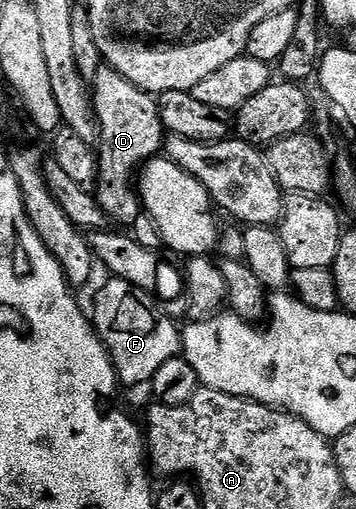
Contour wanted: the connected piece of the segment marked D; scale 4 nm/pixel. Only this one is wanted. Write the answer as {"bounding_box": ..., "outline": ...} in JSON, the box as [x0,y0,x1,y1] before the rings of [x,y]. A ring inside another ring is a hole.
{"bounding_box":[89,63,165,227],"outline":[[[103,63],[100,64],[99,70],[97,71],[93,80],[89,83],[91,90],[91,105],[95,108],[95,124],[97,126],[97,156],[99,162],[97,163],[97,179],[95,180],[94,195],[97,199],[97,203],[101,207],[101,211],[107,216],[108,222],[114,223],[119,227],[130,227],[135,220],[138,219],[139,214],[144,212],[142,201],[139,200],[139,191],[137,188],[137,174],[142,170],[143,166],[151,160],[152,157],[160,156],[161,150],[165,145],[165,130],[161,123],[161,115],[159,114],[159,102],[152,94],[144,91],[141,87],[137,87],[133,83],[129,83],[129,79],[122,77],[117,71],[113,71],[110,67]]]}

